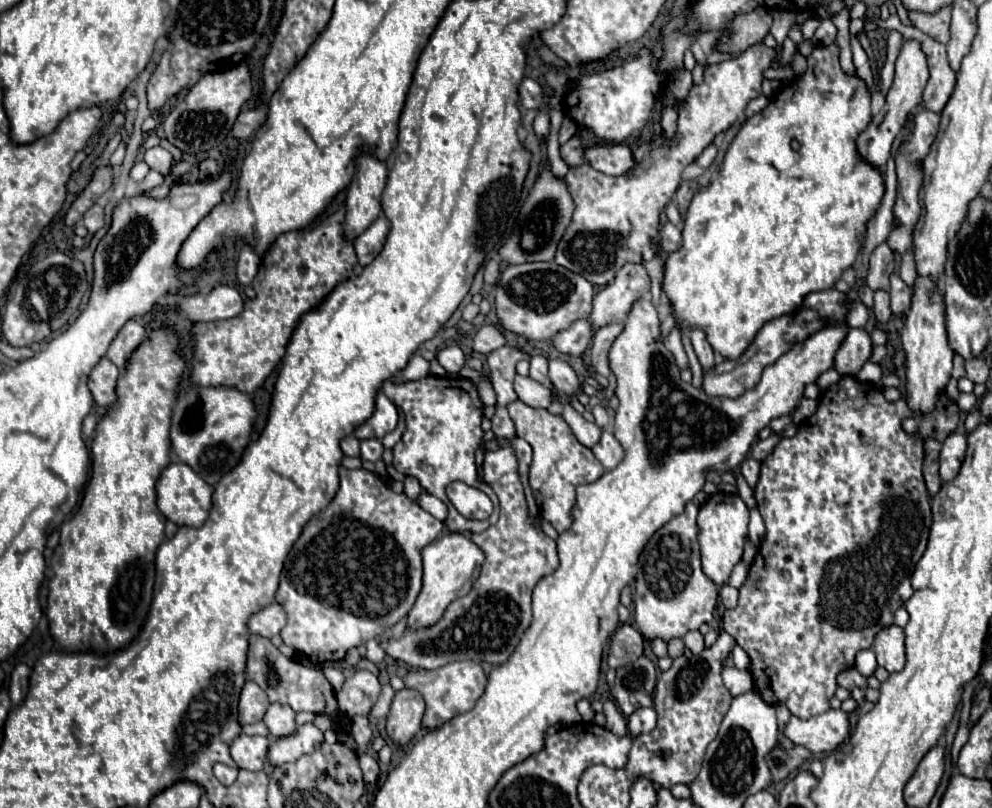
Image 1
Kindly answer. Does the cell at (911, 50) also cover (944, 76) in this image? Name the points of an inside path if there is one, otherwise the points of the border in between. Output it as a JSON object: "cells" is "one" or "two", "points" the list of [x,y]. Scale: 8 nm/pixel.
{"cells":"two","points":[[905,39],[919,40],[927,57],[930,72],[929,81],[925,86],[922,100],[917,106],[917,110]]}

